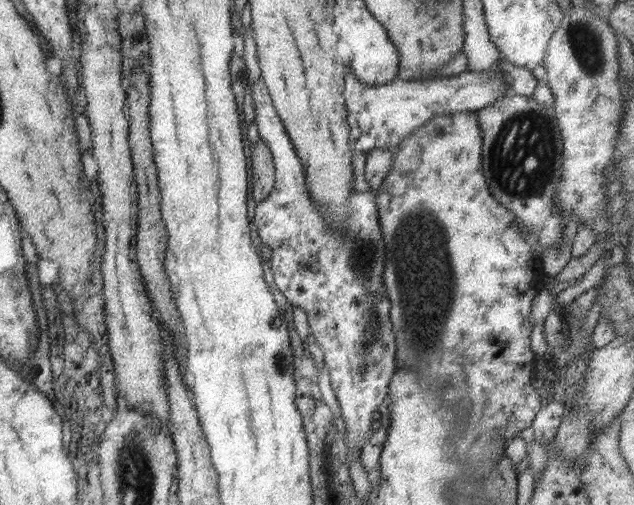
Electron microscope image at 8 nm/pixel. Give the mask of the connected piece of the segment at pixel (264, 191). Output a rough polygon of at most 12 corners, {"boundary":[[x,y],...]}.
{"boundary":[[262,138],[252,144],[250,187],[256,203],[275,185],[272,153]]}

